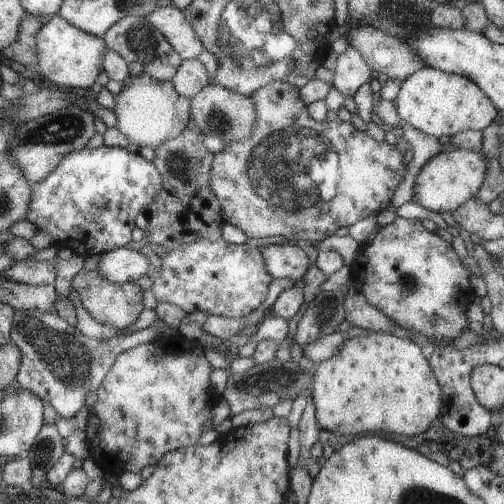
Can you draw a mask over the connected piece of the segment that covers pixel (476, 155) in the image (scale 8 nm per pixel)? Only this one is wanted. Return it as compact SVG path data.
M456 148L456 150L442 151L431 158L418 173L413 186L411 199L436 213L455 211L466 200L471 199L482 186L487 159L480 151Z

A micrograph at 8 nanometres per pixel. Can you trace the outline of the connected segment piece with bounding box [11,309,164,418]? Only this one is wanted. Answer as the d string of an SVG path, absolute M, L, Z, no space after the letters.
M15 309L11 340L22 353L16 379L20 390L31 390L40 400L54 406L59 417L70 418L85 405L88 392L98 388L109 373L119 354L140 343L163 341L162 320L130 335L120 335L105 340L87 337L63 319L56 310Z

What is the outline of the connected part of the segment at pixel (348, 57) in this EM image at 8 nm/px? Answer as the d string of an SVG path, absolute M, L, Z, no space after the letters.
M352 46L338 55L331 83L345 97L354 96L358 88L371 79L371 68L366 59Z

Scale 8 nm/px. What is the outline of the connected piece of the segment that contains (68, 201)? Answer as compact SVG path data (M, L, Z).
M103 145L99 148L68 153L55 169L41 182L33 184L33 200L27 218L36 226L36 234L47 232L54 238L54 246L72 248L74 253L85 257L107 253L125 247L132 240L136 215L157 200L162 188L162 177L156 165L140 155L119 147Z

